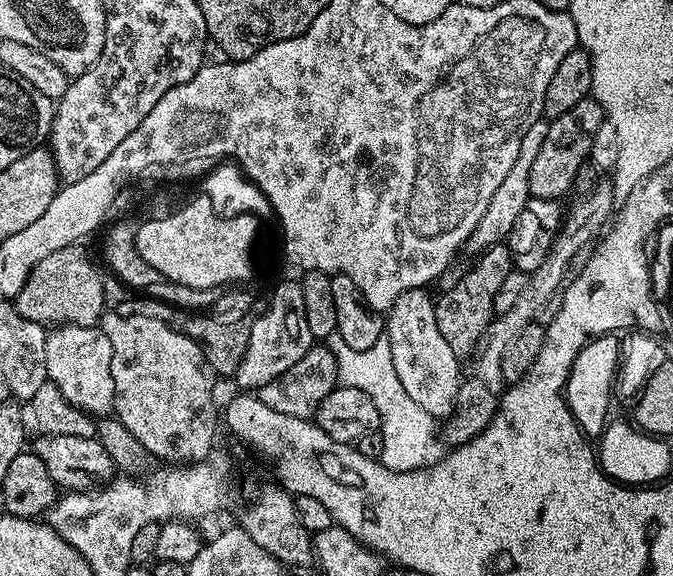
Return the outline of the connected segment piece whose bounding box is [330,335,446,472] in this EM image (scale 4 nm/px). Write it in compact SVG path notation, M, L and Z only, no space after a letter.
M333 335L330 347L336 365L338 366L337 381L343 387L362 390L362 394L370 394L374 398L374 406L378 406L380 419L379 432L382 434L382 454L380 463L395 472L409 472L419 468L429 468L437 464L441 456L445 455L446 444L438 431L437 421L402 387L402 381L394 370L394 354L390 354L390 342L381 338L370 346L370 350L350 350L342 338Z

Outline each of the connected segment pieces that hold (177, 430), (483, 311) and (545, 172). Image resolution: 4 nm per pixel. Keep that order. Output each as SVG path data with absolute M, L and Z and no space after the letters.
M115 310L105 311L104 315L100 318L98 326L104 331L106 338L110 338L110 350L112 351L110 374L114 374L115 419L120 420L122 426L126 426L126 430L130 430L130 434L134 434L134 438L138 438L138 442L142 442L144 449L153 457L165 456L168 462L195 462L205 459L209 455L208 447L211 446L212 439L216 436L216 428L212 425L212 387L218 383L218 380L211 366L208 365L207 358L202 354L198 342L194 342L185 332L181 332L180 329L166 326L166 322L162 322L158 318L142 318L141 316L122 318Z
M501 242L484 249L475 257L472 269L436 300L436 317L438 330L442 330L442 338L446 338L450 350L461 358L468 358L475 353L488 323L496 312L494 298L498 298L498 290L506 279L506 274L514 271L512 255L507 243Z
M594 99L578 102L578 106L570 106L566 114L551 121L546 134L546 142L542 142L542 150L534 158L528 171L528 195L534 200L560 200L572 188L576 175L583 164L590 160L590 146L594 146L594 136L598 134L598 126L605 119L604 107Z

